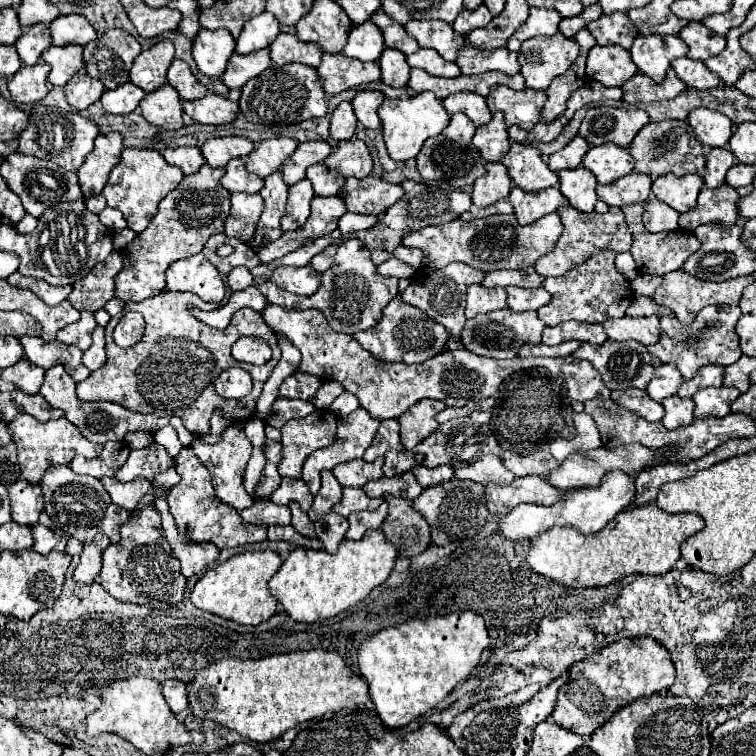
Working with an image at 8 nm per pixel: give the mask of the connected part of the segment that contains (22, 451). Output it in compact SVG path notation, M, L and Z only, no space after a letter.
M20 415L14 421L8 423L10 431L14 433L14 443L18 447L18 465L20 465L20 473L22 477L32 483L38 485L44 477L44 471L48 467L56 467L56 465L68 465L72 461L74 455L84 455L86 459L94 459L98 457L98 453L102 451L100 445L94 445L92 441L84 439L80 435L80 431L66 419L56 419L56 421L46 421L40 423L38 419L30 417L30 415Z

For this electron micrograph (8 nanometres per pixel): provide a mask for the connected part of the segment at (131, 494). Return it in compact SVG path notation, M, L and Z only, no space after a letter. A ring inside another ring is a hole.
M104 477L100 481L106 487L106 491L110 493L112 501L118 507L124 507L128 511L132 511L138 505L140 497L144 497L152 487L152 483L148 479L134 479L128 483L120 483L116 477Z

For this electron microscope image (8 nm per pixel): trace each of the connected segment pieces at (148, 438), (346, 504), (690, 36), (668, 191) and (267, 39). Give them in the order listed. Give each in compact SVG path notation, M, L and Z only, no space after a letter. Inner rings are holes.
M128 432L124 437L124 442L131 450L147 447L152 441L152 434L149 432Z
M346 487L342 493L340 503L334 505L334 511L348 517L350 513L356 511L364 511L364 509L376 509L384 499L372 499L364 493L364 489L356 489L356 487Z
M688 23L678 37L688 45L688 59L700 59L706 61L708 57L714 57L716 53L720 53L726 45L726 39L720 37L718 33L714 33L712 29L704 27L704 23Z
M662 175L652 183L652 193L678 213L686 213L696 207L696 197L702 187L704 179L700 175Z
M260 13L256 17L252 17L248 21L248 25L244 25L240 37L236 39L236 53L254 53L260 51L264 47L268 47L276 35L280 33L280 23L276 21L276 17L272 13Z

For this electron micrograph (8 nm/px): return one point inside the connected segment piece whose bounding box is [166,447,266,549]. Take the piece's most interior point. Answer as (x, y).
(200, 517)

